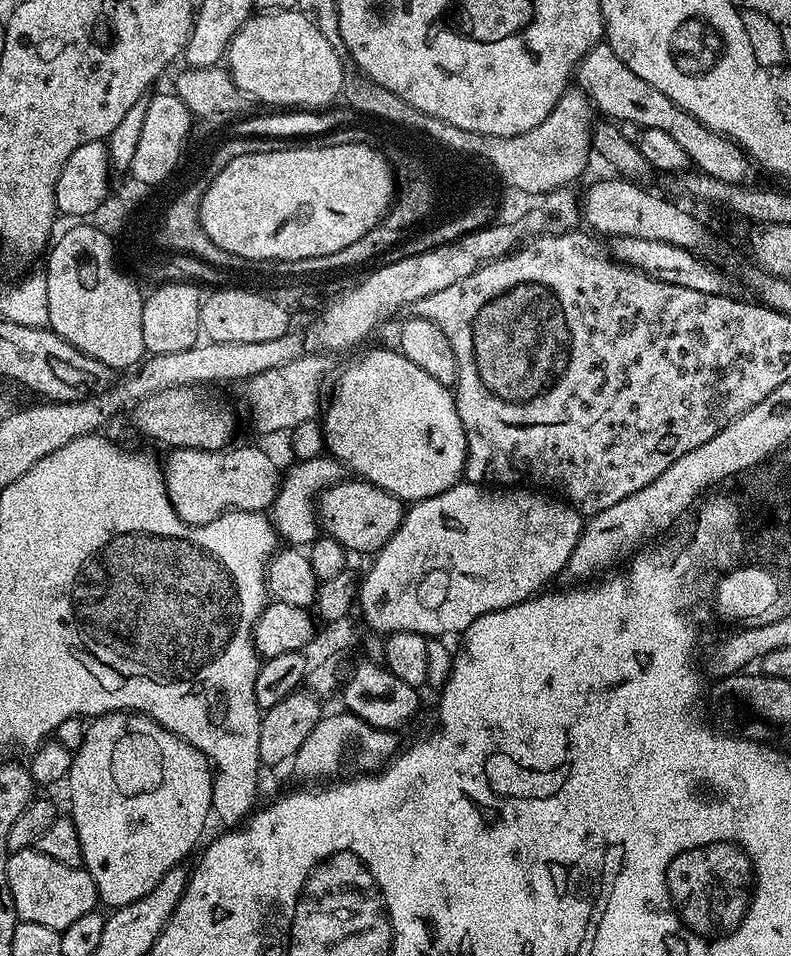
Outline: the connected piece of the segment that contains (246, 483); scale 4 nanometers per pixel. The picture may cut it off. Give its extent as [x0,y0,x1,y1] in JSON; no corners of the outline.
[163,448,282,524]

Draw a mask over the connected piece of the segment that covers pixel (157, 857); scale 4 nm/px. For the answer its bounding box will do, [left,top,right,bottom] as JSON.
[66,710,213,909]

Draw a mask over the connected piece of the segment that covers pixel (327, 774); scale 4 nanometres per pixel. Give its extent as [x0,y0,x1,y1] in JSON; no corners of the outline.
[294,714,397,782]

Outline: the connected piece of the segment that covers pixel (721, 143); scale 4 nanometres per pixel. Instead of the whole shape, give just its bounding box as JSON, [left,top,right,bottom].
[574,43,754,184]

